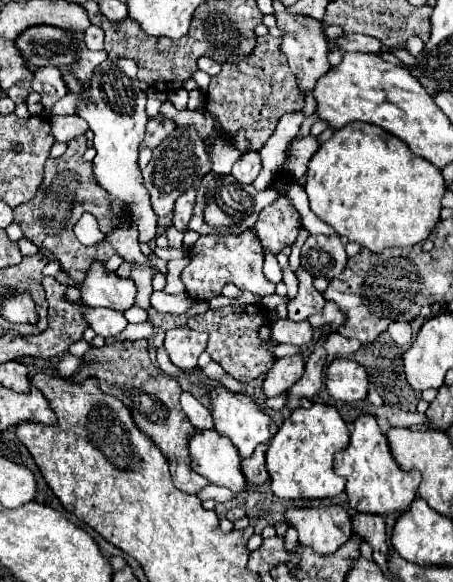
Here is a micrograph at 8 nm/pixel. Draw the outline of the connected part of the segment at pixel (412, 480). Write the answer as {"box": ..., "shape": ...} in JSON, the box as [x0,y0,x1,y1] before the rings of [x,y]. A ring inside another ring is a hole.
{"box":[334,415,420,515],"shape":[[[360,415],[354,421],[354,431],[346,449],[334,455],[334,471],[346,477],[346,493],[350,505],[360,513],[378,513],[388,515],[394,511],[404,511],[412,499],[416,497],[416,489],[420,483],[418,471],[402,471],[394,457],[390,455],[390,445],[386,433],[380,429],[374,415]]]}

